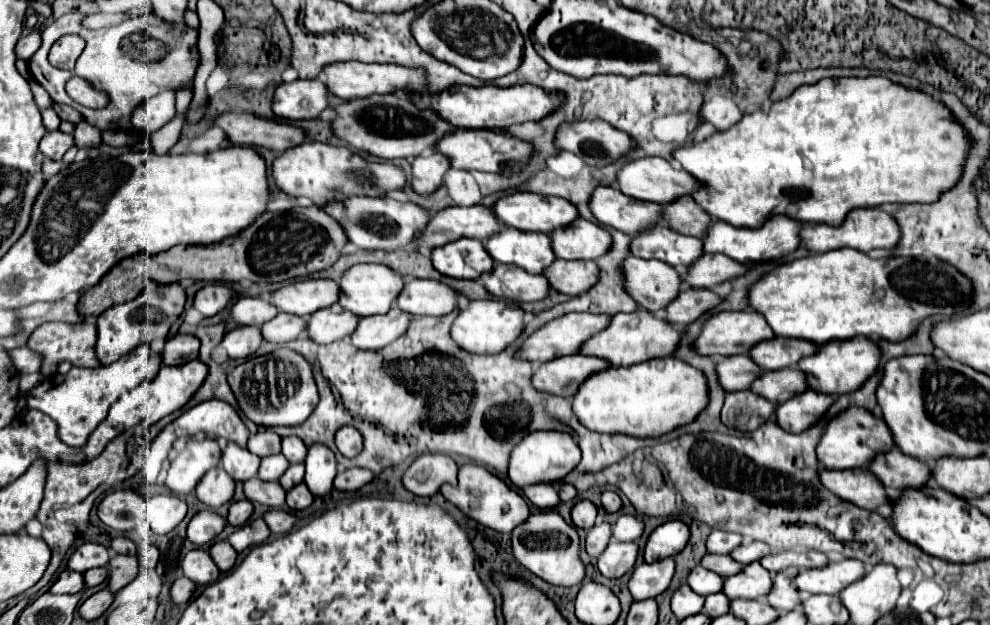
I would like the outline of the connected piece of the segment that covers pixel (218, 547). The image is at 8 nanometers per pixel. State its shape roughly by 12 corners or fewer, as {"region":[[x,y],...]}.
{"region":[[228,541],[210,547],[210,557],[224,573],[234,567],[238,553]]}

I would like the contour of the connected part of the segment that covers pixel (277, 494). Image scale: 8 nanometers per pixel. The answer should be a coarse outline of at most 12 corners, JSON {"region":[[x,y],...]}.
{"region":[[258,477],[244,481],[248,501],[286,507],[286,491],[278,481],[266,483]]}

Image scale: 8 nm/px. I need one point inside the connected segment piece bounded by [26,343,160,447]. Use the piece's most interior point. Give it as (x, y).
(78, 401)

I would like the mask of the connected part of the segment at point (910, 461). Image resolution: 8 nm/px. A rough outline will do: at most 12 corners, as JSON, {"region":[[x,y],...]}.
{"region":[[898,447],[876,453],[868,463],[892,491],[922,487],[930,465]]}

